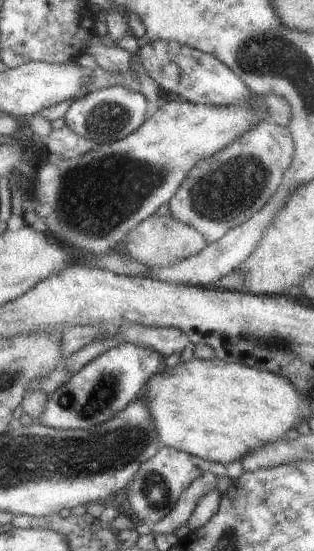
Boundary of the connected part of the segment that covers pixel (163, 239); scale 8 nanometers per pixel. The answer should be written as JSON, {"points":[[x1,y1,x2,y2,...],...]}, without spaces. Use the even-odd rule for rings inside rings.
{"points":[[154,213,136,226,134,236,126,244,125,254,143,265,168,266,176,260,184,260,192,254,198,254,206,246,208,246,208,242,204,240,204,236,191,226,178,222,172,216,158,216]]}

